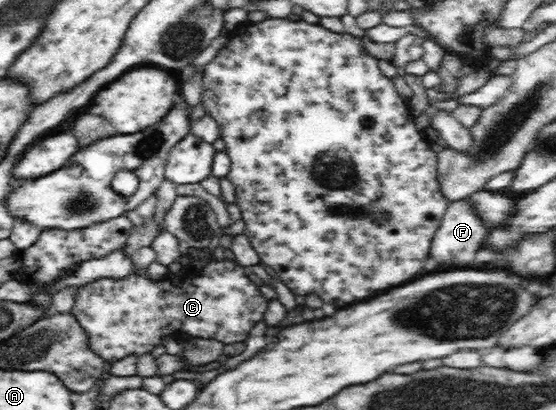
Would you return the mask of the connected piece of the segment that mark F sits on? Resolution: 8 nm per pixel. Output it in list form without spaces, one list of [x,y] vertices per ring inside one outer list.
[[[466,198],[451,202],[444,212],[437,232],[434,233],[433,243],[430,244],[427,269],[430,269],[432,265],[440,269],[442,265],[444,267],[464,267],[470,261],[475,263],[475,255],[480,250],[478,247],[483,245],[486,238],[486,229],[479,215],[470,206],[470,200]]]

